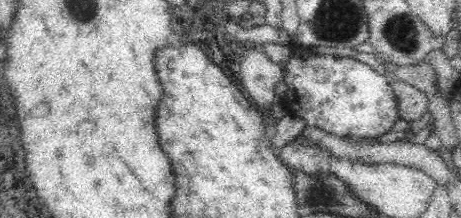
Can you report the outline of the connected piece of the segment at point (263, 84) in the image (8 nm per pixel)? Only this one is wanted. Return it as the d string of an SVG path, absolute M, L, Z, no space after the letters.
M260 50L241 53L242 85L250 97L264 109L271 109L274 88L283 81L283 69L272 63Z

